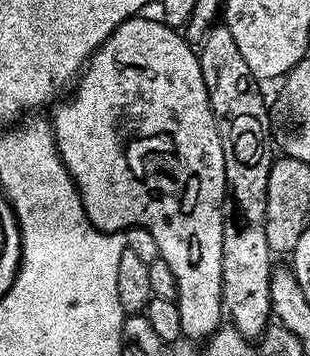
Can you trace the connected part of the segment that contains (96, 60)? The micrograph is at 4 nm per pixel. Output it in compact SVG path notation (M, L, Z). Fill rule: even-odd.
M136 16L125 20L109 36L109 40L105 40L105 44L101 44L101 48L88 58L86 66L74 83L75 95L68 102L60 101L54 107L55 115L49 119L49 125L55 137L57 152L69 176L74 180L75 187L79 189L79 198L89 220L99 230L108 232L126 232L130 226L143 226L149 232L153 232L159 257L165 260L165 264L169 264L169 272L173 272L175 277L175 302L179 306L183 338L206 340L219 329L225 314L221 292L221 228L223 200L227 197L225 152L221 152L221 136L217 132L213 112L209 108L209 92L205 92L205 80L201 76L201 64L196 47L189 44L188 39L176 27L165 25L158 17L147 17Z

